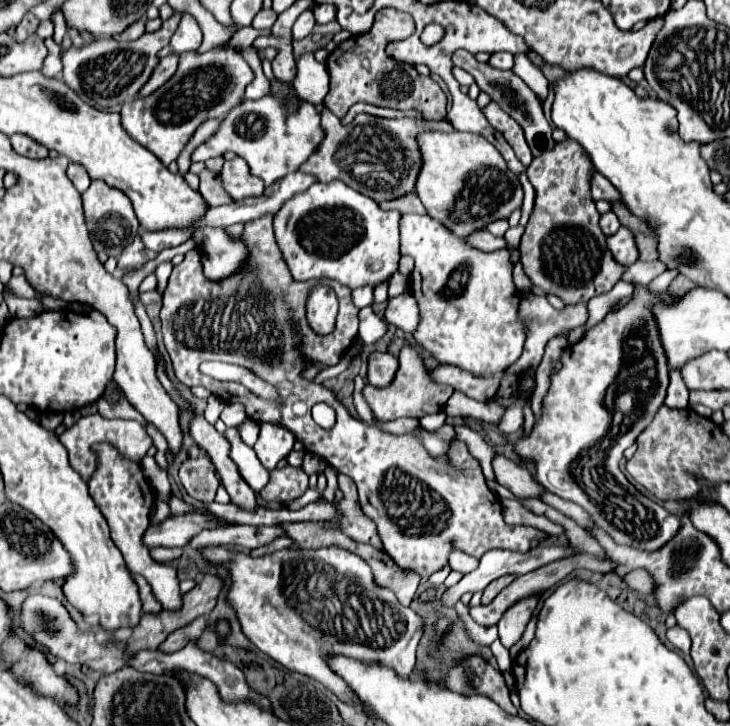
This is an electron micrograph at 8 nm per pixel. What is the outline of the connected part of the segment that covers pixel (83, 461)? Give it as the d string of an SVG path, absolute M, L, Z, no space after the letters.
M100 414L80 418L72 428L68 428L60 434L60 442L68 450L70 466L84 478L84 482L88 482L90 474L94 474L94 470L98 468L98 458L94 454L96 444L106 442L106 444L114 446L124 458L130 458L134 462L140 462L144 458L146 450L152 446L152 438L146 434L146 430L140 422L136 422L136 420L108 420L108 418L102 418Z

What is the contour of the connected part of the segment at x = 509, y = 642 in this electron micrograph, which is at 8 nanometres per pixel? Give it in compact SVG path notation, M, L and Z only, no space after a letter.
M530 596L530 598L516 602L512 608L508 608L504 612L502 620L498 622L498 632L500 632L500 640L506 648L514 646L520 640L536 604L538 604L538 596Z

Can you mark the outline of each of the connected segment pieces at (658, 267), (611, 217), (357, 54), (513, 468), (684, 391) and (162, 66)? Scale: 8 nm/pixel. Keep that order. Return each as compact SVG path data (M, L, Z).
M634 262L624 270L622 280L646 286L650 280L654 280L664 270L666 270L666 266L662 262Z
M614 212L602 214L602 216L600 216L600 228L602 228L602 232L604 232L606 236L608 236L608 234L614 234L614 232L620 228L620 222L618 222L616 214L614 214Z
M378 10L374 26L370 32L360 36L350 36L346 42L340 42L328 56L326 68L330 74L330 90L324 98L324 106L344 118L348 108L356 102L368 102L374 106L386 106L394 110L420 110L426 120L444 120L446 118L446 94L430 78L422 76L410 64L396 62L384 52L386 38L400 38L414 30L414 20L410 14L400 10Z
M498 454L496 460L494 460L494 476L496 476L498 484L506 486L518 498L538 496L544 490L536 480L534 480L534 486L532 486L532 474L526 468L504 458L502 454Z
M679 369L671 370L669 378L670 382L664 404L670 408L687 408L689 391L682 380L681 371Z
M172 52L168 58L162 58L160 64L156 66L152 78L150 78L150 80L144 84L144 88L140 90L140 96L148 96L148 94L152 94L156 88L160 88L164 82L168 82L168 80L174 76L176 68L178 68L178 58L180 58L180 54L176 54L176 52Z

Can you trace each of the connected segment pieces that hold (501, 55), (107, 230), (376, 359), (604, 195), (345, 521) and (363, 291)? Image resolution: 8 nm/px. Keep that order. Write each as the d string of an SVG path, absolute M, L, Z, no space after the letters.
M492 52L488 64L494 68L500 68L500 70L510 70L514 64L514 56L508 52Z
M92 180L90 188L82 194L82 200L84 200L86 224L88 224L88 230L90 230L94 250L96 252L104 250L108 256L118 258L118 254L122 254L122 250L134 240L134 236L140 228L138 218L136 218L132 206L130 206L130 200L120 190L106 186L106 182L102 182L102 180Z
M372 352L368 356L368 382L376 388L384 388L392 382L398 370L398 358L388 352Z
M592 172L592 180L590 180L590 194L594 200L608 200L608 202L618 202L618 190L614 190L614 186L602 178L602 174Z
M340 474L338 484L340 490L344 492L344 500L338 504L342 512L342 518L338 520L342 524L342 530L356 542L366 542L374 548L382 548L382 542L376 532L376 524L370 518L366 518L358 506L358 494L354 482L350 482L348 476Z
M370 286L354 288L354 290L352 290L352 302L354 302L356 306L366 306L366 304L372 304L372 288L370 288Z

